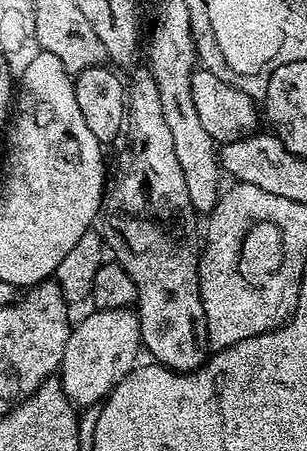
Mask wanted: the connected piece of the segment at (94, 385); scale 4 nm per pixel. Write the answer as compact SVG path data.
M121 307L103 311L94 309L91 312L91 315L84 316L79 323L77 320L71 326L60 368L64 393L79 409L101 404L110 390L134 370L139 362L138 351L140 355L143 350L137 310Z

